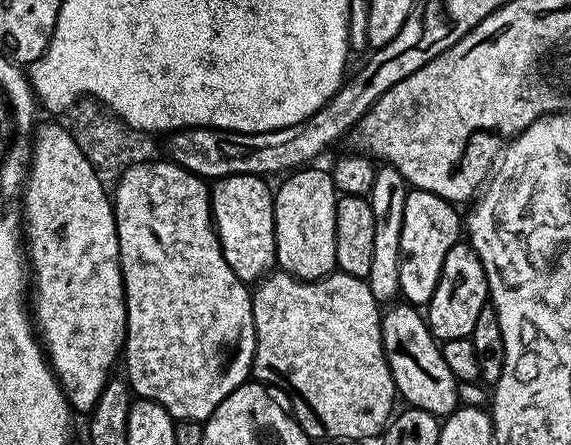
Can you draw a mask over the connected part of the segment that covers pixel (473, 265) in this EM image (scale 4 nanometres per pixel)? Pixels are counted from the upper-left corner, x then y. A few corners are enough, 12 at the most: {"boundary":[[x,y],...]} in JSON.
{"boundary":[[453,246],[427,307],[441,342],[470,337],[488,302],[479,256]]}

